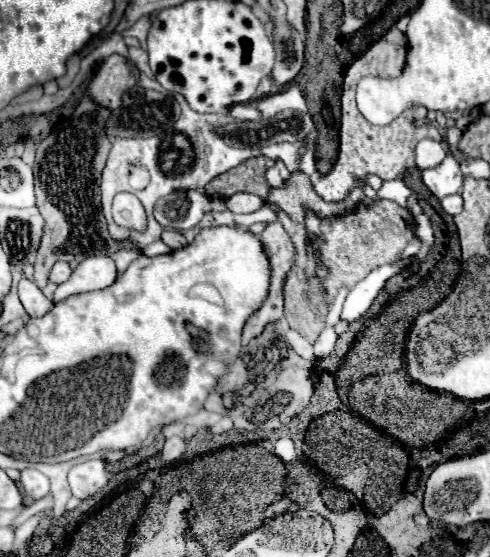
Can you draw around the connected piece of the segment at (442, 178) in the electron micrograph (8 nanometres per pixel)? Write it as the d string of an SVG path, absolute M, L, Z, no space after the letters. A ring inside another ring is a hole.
M448 153L446 159L438 167L422 171L422 181L434 197L444 199L446 195L454 195L462 189L464 177L460 173L460 167L458 167L456 159Z

